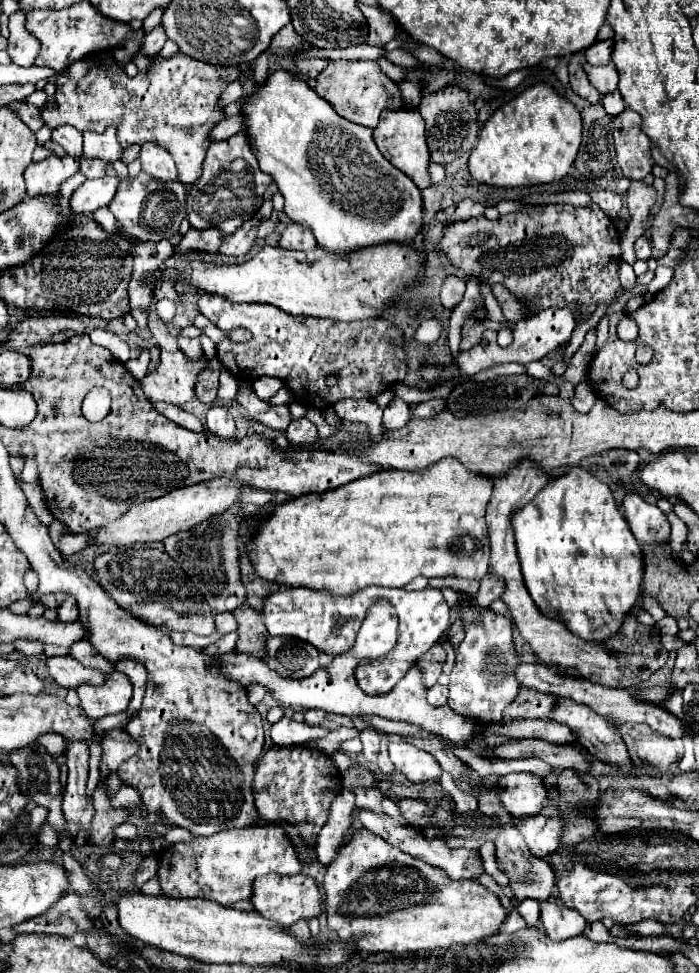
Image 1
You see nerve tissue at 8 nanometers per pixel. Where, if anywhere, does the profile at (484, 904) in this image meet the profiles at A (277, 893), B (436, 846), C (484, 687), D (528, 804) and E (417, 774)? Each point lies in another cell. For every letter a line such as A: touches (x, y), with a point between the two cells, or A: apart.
A: touches (324, 903)
B: touches (413, 856)
C: apart
D: apart
E: apart

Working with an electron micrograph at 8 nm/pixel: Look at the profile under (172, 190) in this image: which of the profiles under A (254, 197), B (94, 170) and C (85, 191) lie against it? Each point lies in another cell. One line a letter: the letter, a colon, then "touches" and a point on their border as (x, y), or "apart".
A: touches (186, 203)
B: apart
C: touches (114, 194)

